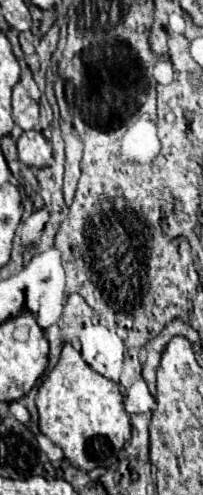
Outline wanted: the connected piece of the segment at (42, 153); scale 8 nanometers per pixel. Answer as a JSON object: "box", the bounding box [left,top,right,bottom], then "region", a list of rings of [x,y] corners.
{"box":[18,130,52,166],"region":[[[38,130],[22,132],[22,136],[18,138],[18,158],[26,166],[48,166],[52,160],[52,146]]]}

